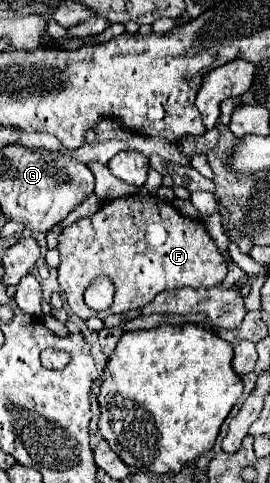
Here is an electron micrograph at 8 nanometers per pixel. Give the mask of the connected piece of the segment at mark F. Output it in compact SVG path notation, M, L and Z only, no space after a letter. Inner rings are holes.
M127 195L105 201L95 215L65 227L57 249L61 253L61 291L71 311L81 319L105 319L115 313L141 309L151 303L157 293L167 289L215 287L227 275L225 259L209 237L203 221L181 215L171 203L157 195ZM97 277L109 277L115 285L113 305L105 311L93 311L83 301L85 289Z

